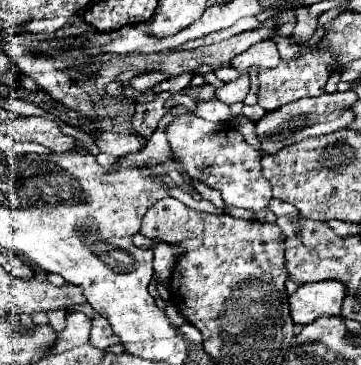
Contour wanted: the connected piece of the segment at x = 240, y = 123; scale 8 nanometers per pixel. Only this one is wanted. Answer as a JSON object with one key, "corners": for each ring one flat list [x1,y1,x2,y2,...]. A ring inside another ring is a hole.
{"corners":[[238,117,233,121,235,129,237,129,244,137,245,141,258,151,261,150,261,144,254,130,254,123,248,121,244,117]]}

